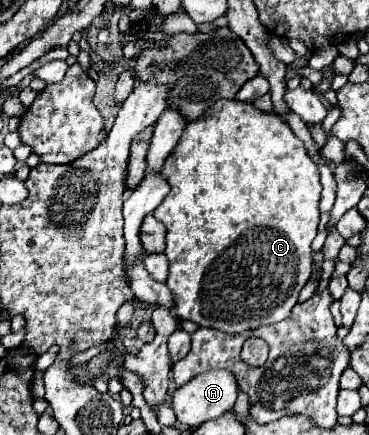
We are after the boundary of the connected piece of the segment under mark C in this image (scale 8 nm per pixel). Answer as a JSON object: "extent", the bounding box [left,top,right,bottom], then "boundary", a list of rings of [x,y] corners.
{"extent":[154,74,322,334],"boundary":[[[258,74],[258,78],[252,78],[250,82],[246,82],[246,86],[242,86],[242,90],[236,94],[236,100],[218,102],[218,106],[214,106],[214,110],[210,110],[210,114],[204,114],[202,118],[198,118],[186,126],[178,146],[174,148],[170,158],[164,162],[164,170],[162,170],[170,184],[170,192],[162,200],[162,204],[154,210],[154,218],[166,226],[164,254],[168,256],[168,262],[170,262],[170,274],[168,274],[166,286],[170,288],[170,292],[174,296],[176,316],[180,320],[190,320],[202,328],[214,328],[214,330],[222,330],[226,334],[242,334],[246,330],[256,330],[260,326],[274,324],[274,322],[288,318],[294,304],[298,302],[300,290],[304,288],[304,284],[308,282],[308,278],[312,274],[310,244],[318,232],[318,220],[320,220],[320,210],[318,210],[320,192],[322,192],[320,170],[314,164],[314,160],[308,156],[304,142],[294,136],[294,132],[282,122],[282,118],[278,114],[264,114],[264,112],[256,110],[252,104],[248,104],[248,102],[254,102],[256,98],[264,96],[268,90],[270,90],[270,86],[268,86],[266,78],[262,78],[262,74]]]}

